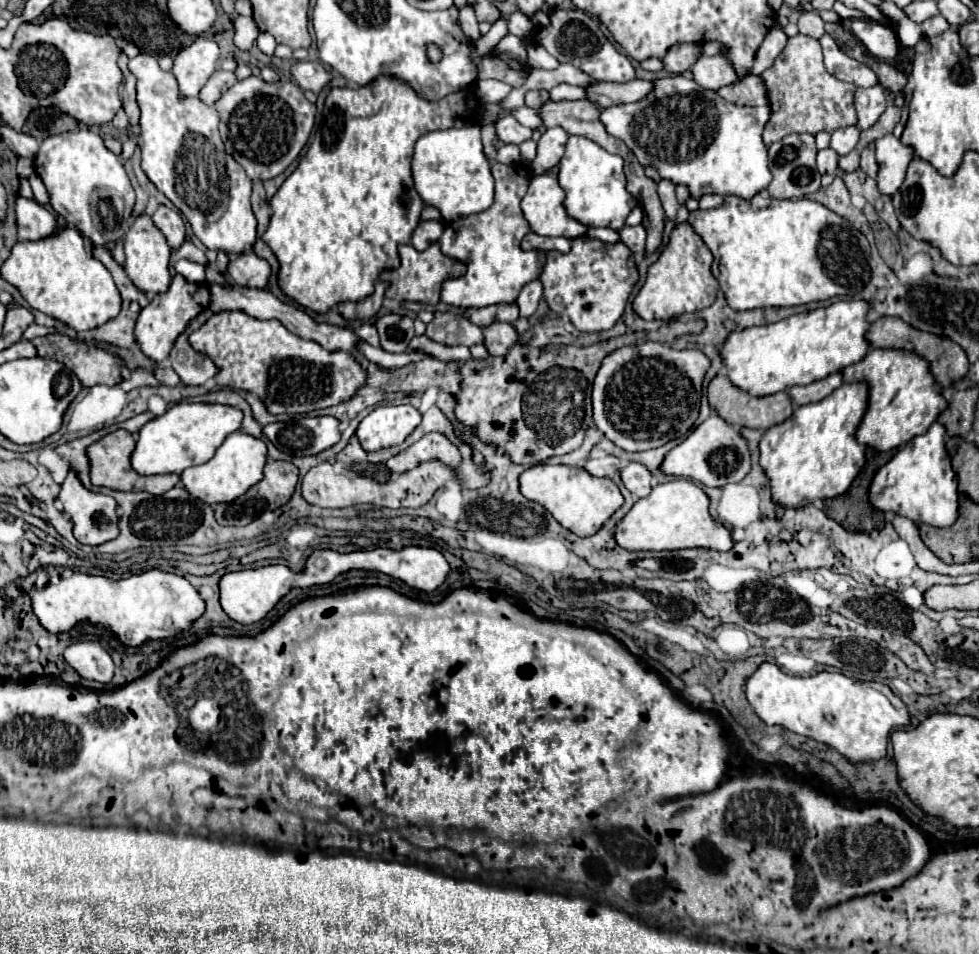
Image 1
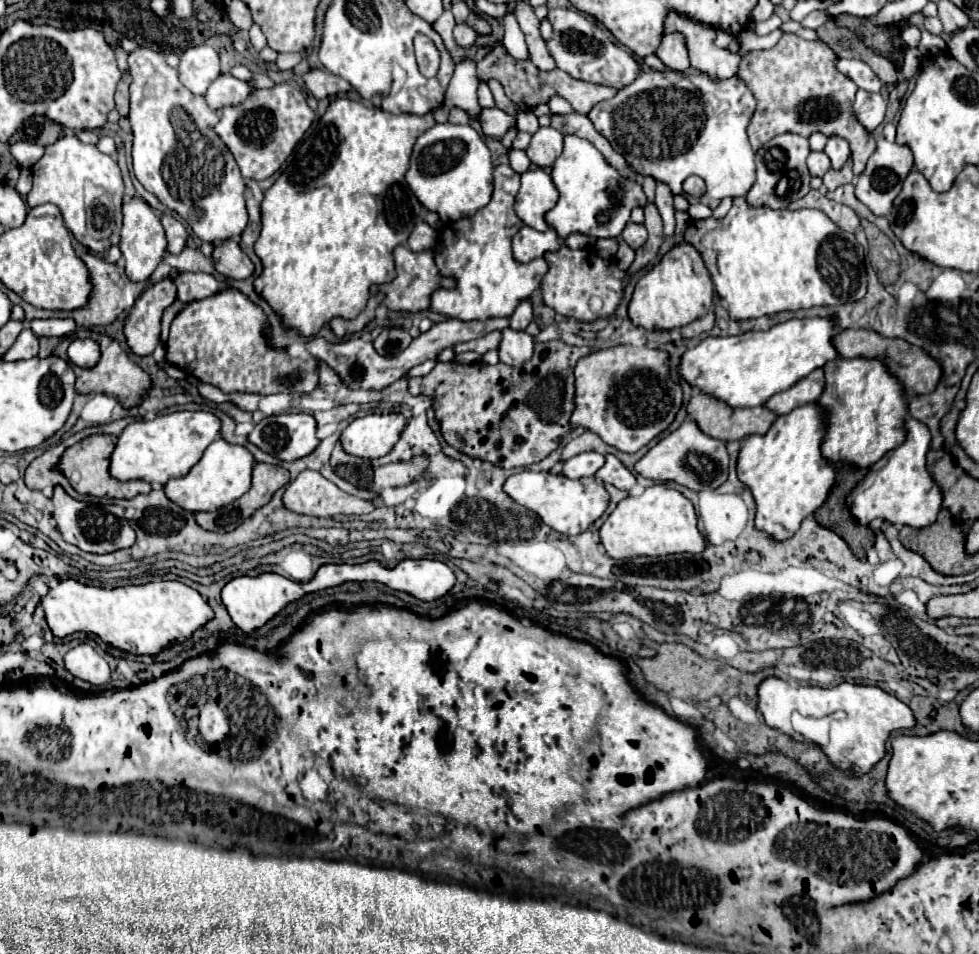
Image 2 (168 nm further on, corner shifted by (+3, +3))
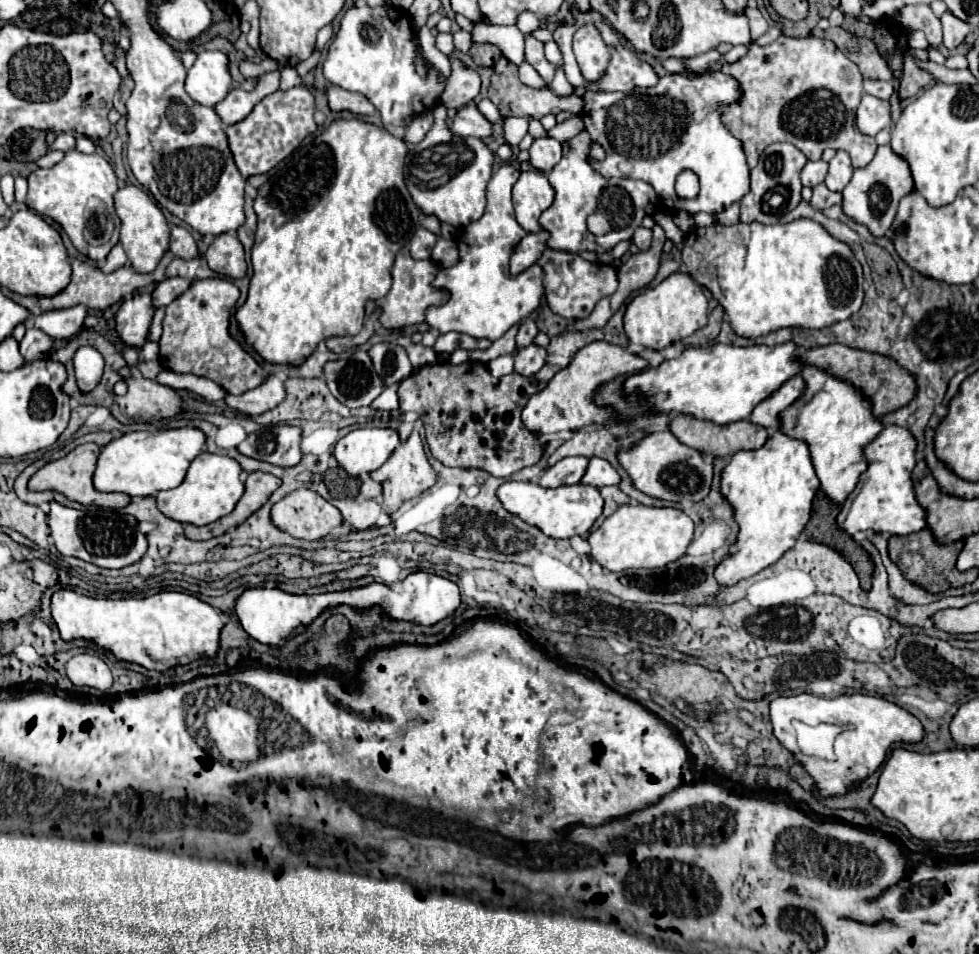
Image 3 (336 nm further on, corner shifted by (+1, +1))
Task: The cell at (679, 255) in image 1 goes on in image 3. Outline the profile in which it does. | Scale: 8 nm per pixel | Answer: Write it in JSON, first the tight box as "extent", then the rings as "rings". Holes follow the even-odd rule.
{"extent":[624,272,708,350],"rings":[[[674,272],[664,278],[654,288],[642,290],[632,302],[626,306],[624,314],[624,330],[630,342],[642,344],[654,350],[662,350],[668,344],[694,334],[698,328],[706,326],[708,320],[708,298],[702,288],[690,278],[690,274]]]}

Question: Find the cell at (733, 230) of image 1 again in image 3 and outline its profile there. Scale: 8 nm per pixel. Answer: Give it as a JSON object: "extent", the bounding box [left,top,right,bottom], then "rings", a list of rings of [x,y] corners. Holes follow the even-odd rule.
{"extent":[682,218,864,338],"rings":[[[798,218],[788,224],[766,226],[760,222],[738,222],[732,226],[712,224],[686,234],[682,260],[692,278],[706,286],[730,316],[730,326],[738,336],[756,338],[778,328],[824,328],[850,318],[864,300],[862,266],[846,242],[834,238],[822,224]]]}

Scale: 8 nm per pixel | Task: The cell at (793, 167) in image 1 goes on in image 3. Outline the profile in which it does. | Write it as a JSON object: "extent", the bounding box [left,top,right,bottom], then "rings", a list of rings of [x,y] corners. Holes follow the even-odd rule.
{"extent":[740,142,808,224],"rings":[[[776,142],[770,144],[762,156],[756,168],[750,172],[750,192],[740,200],[740,220],[742,222],[762,222],[762,224],[776,224],[782,214],[794,210],[802,196],[802,182],[800,182],[800,170],[808,162],[808,158],[790,142]]]}

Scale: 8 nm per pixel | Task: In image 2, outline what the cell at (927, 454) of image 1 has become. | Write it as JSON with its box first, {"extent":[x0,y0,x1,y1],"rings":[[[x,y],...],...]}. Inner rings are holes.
{"extent":[850,418,942,528],"rings":[[[914,418],[906,420],[904,430],[906,440],[869,468],[864,477],[864,492],[856,494],[850,502],[850,514],[862,526],[872,522],[874,518],[882,518],[894,526],[912,528],[926,528],[928,524],[936,522],[936,516],[942,506],[942,496],[940,488],[936,488],[936,482],[932,480],[932,476],[928,476],[926,470],[930,432],[922,422]]]}

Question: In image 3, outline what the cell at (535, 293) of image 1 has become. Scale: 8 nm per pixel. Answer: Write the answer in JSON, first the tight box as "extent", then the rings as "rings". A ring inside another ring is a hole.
{"extent":[516,318,538,348],"rings":[[[524,318],[520,322],[520,330],[518,330],[518,336],[516,336],[516,346],[522,348],[522,346],[528,346],[532,344],[534,336],[538,334],[538,328],[536,328],[536,322],[532,318]]]}

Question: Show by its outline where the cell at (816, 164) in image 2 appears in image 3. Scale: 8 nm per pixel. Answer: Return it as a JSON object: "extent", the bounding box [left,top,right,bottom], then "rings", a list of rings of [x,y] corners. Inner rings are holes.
{"extent":[802,160,828,188],"rings":[[[824,160],[806,162],[806,166],[802,168],[802,184],[814,188],[816,184],[824,182],[826,174],[828,174],[828,162],[824,162]]]}

